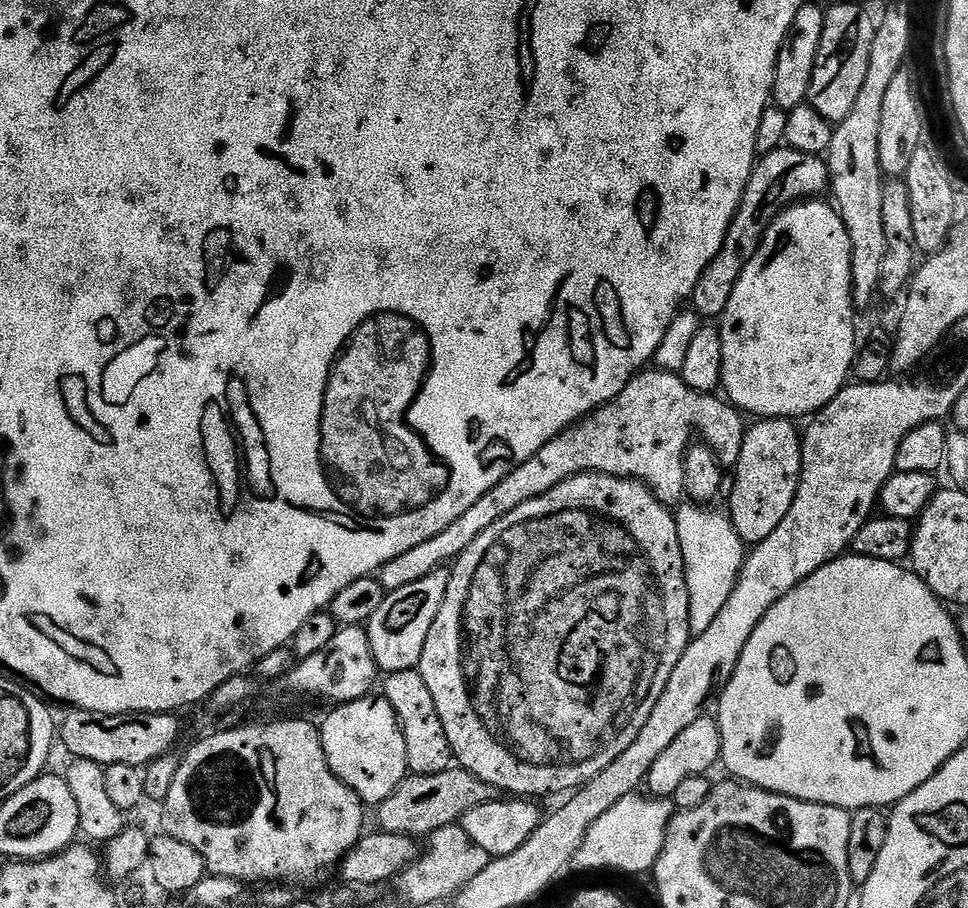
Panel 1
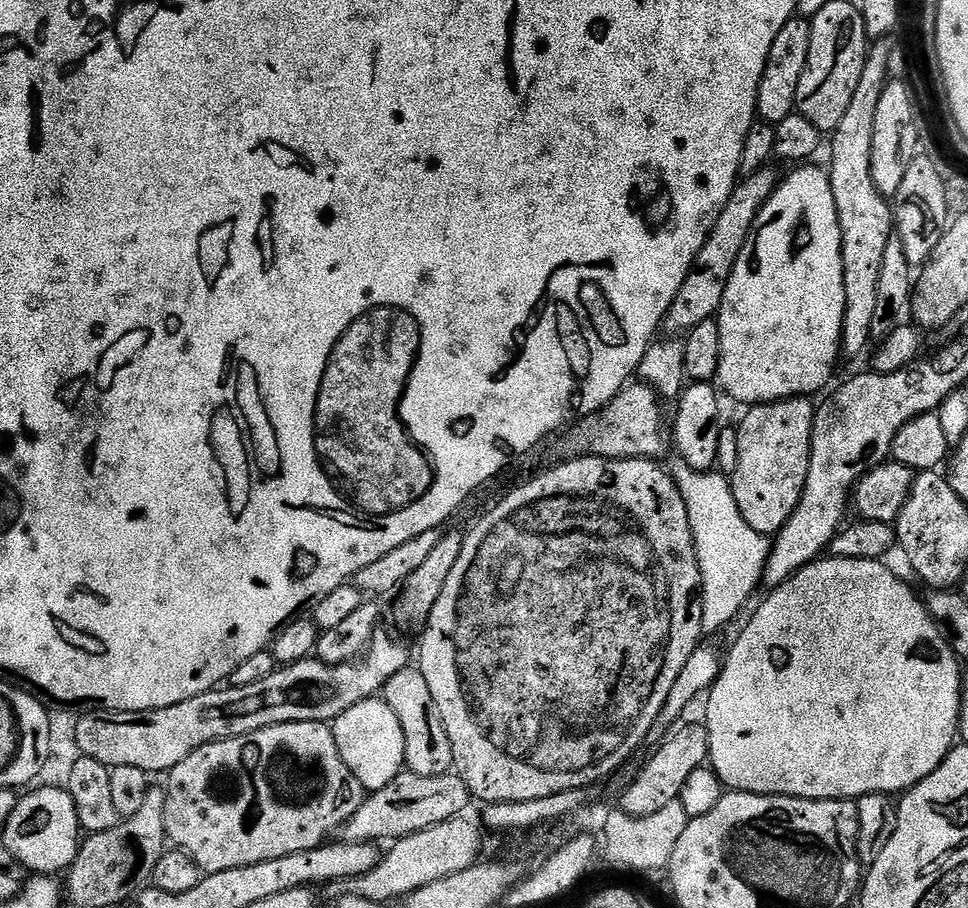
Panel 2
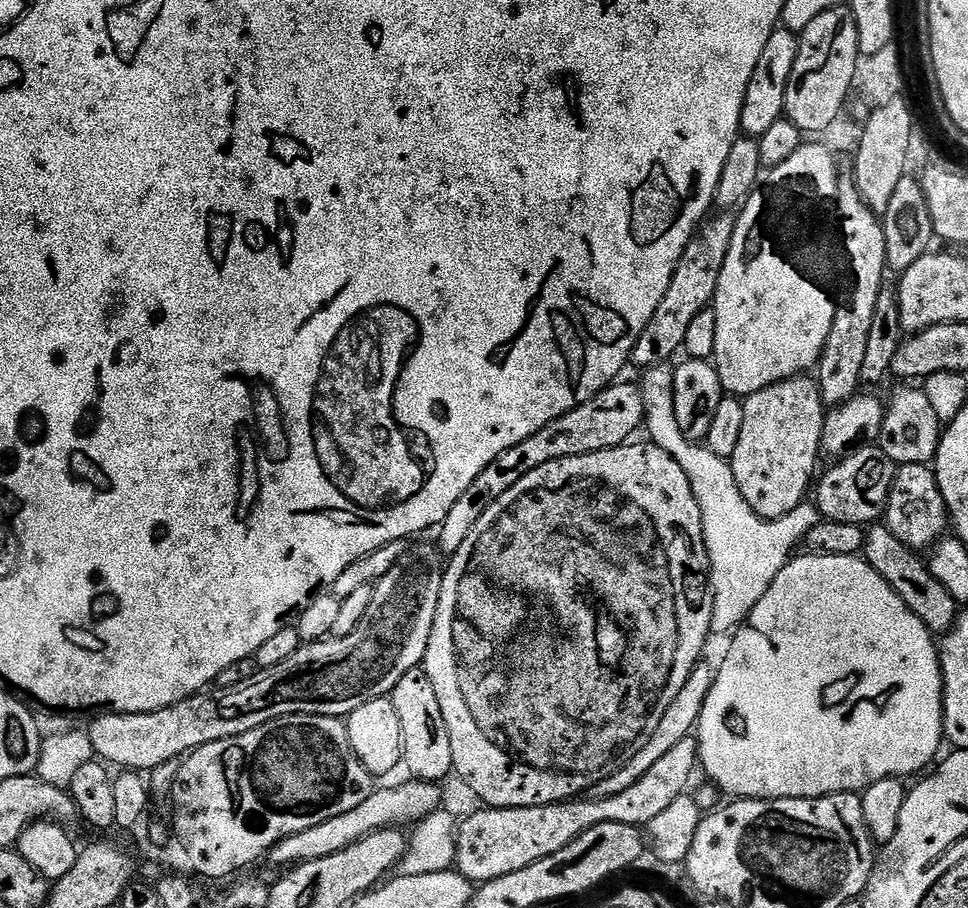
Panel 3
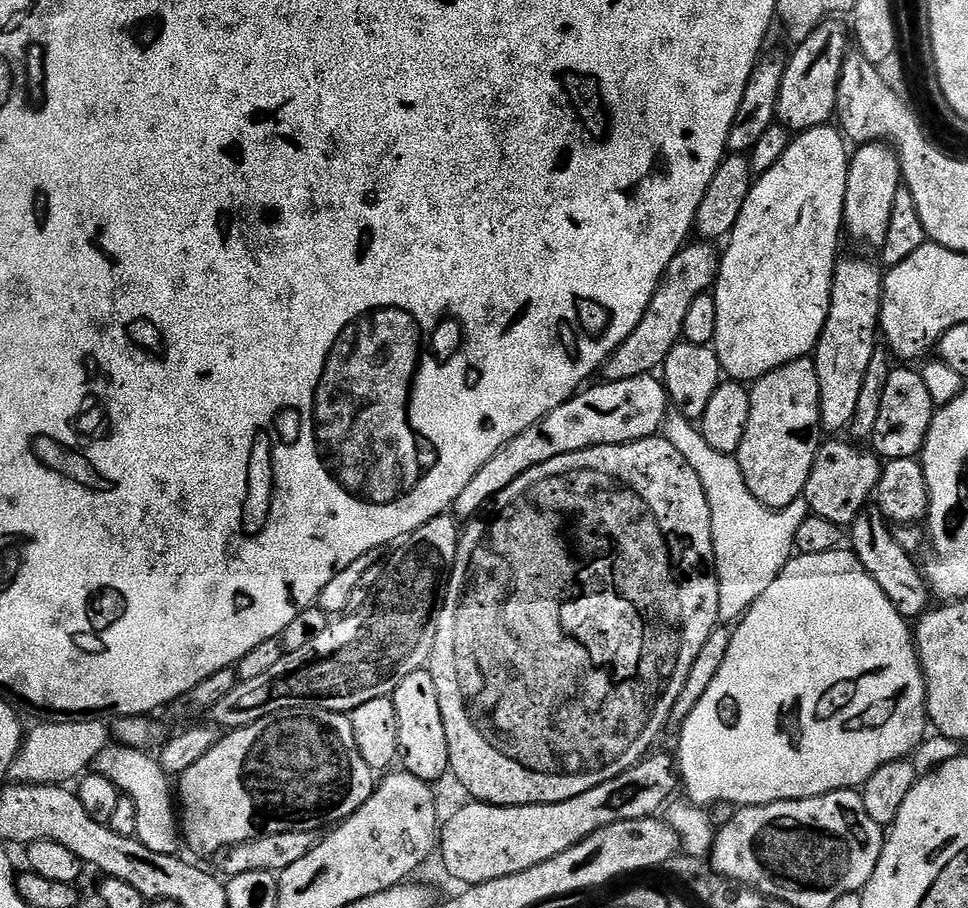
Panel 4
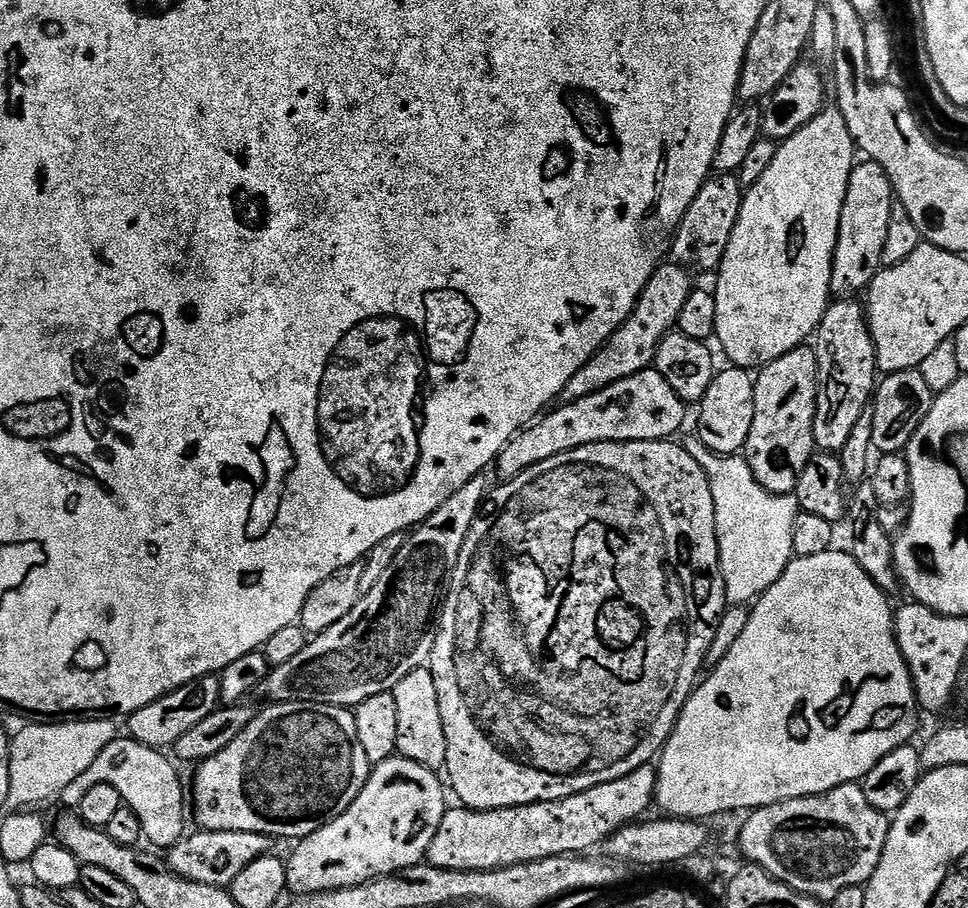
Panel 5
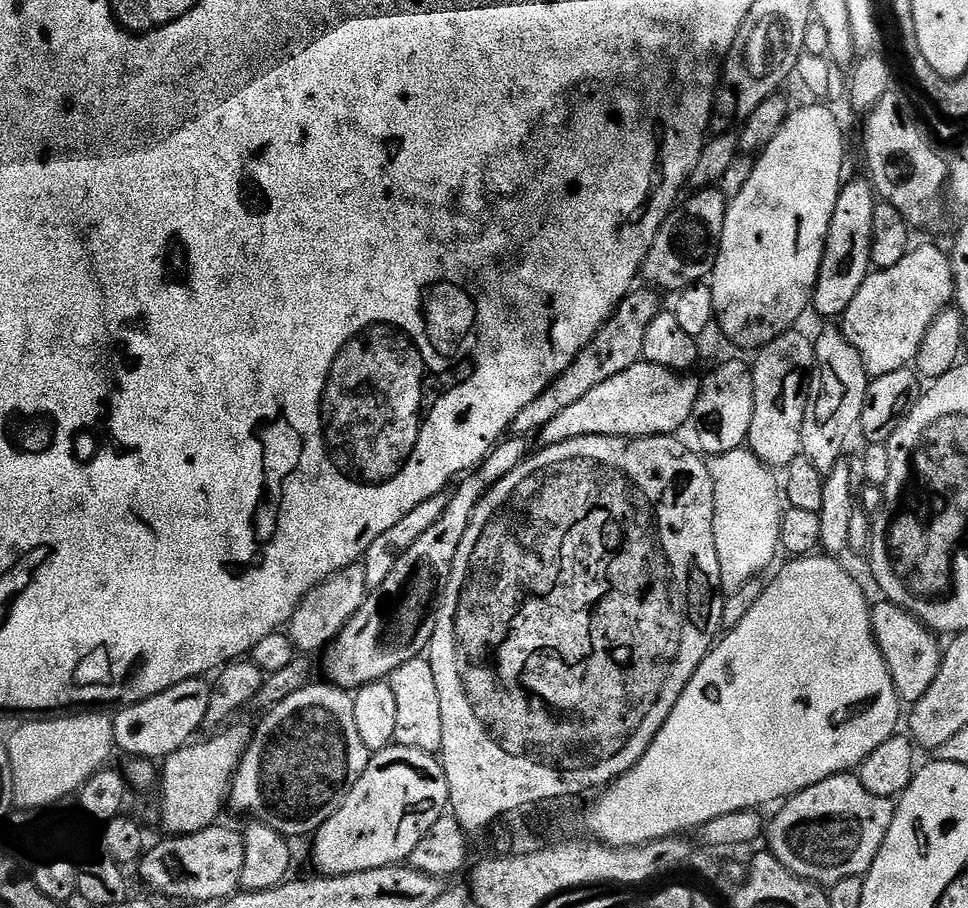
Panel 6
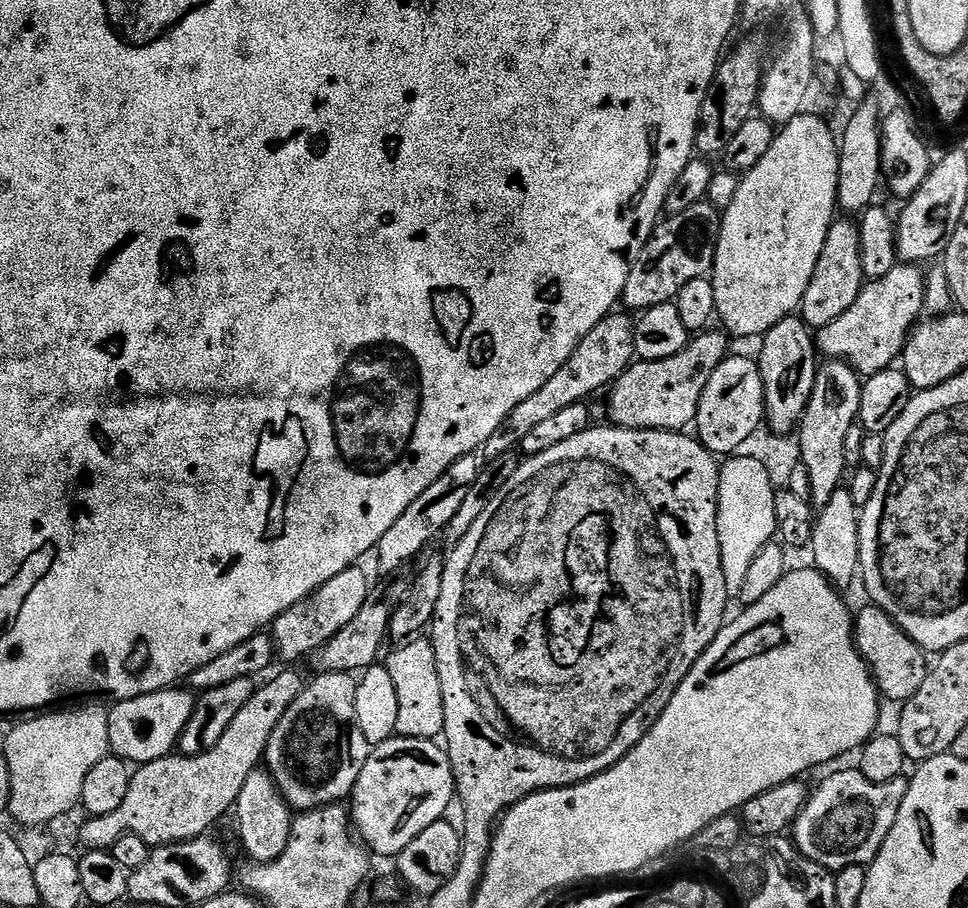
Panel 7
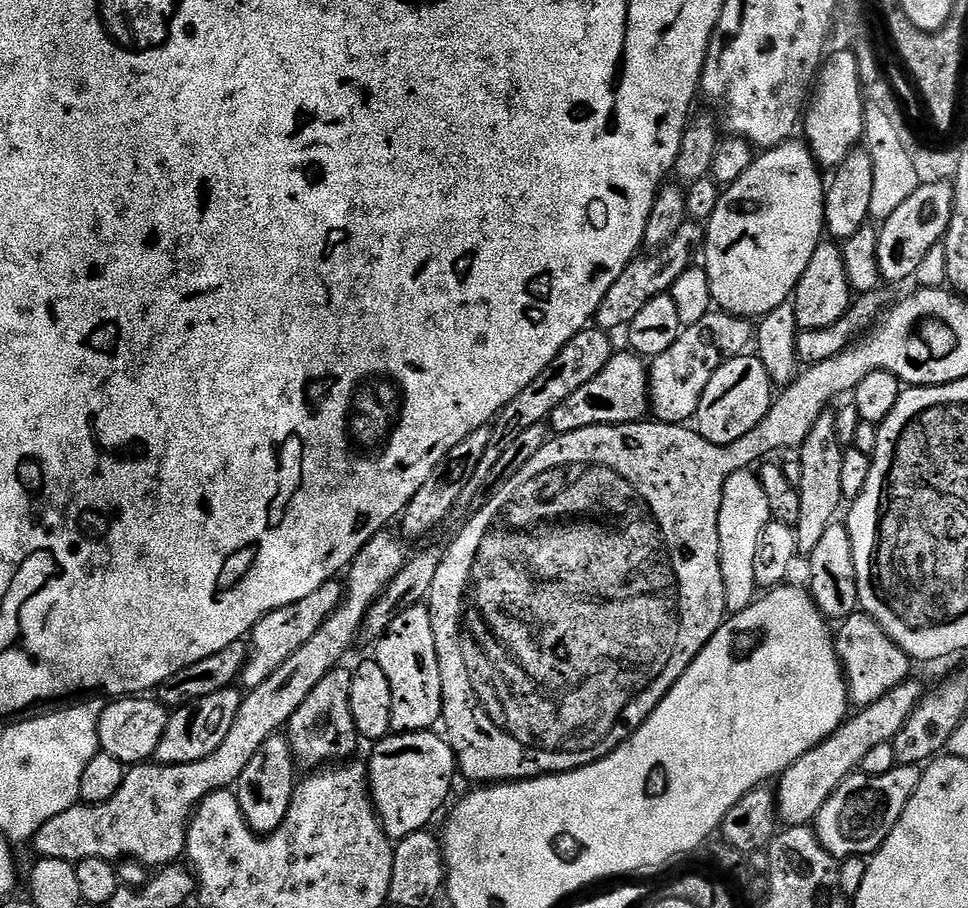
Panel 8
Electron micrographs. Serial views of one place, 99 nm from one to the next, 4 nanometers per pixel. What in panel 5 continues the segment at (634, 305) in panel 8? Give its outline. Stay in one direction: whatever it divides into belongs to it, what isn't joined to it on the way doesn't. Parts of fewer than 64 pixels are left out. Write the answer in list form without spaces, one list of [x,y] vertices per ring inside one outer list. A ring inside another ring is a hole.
[[[716,174],[709,178],[702,186],[698,198],[694,198],[690,210],[686,210],[682,222],[676,227],[676,234],[670,245],[671,259],[689,270],[701,268],[708,272],[711,268],[712,271],[719,269],[726,254],[726,246],[730,246],[730,234],[734,234],[744,194],[745,189],[739,175]]]

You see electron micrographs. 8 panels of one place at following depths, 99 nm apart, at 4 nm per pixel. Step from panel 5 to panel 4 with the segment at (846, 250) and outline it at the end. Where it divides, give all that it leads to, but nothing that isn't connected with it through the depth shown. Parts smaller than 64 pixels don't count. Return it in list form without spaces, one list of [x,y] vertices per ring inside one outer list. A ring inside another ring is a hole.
[[[883,142],[861,144],[851,153],[848,162],[848,181],[844,199],[844,228],[860,244],[879,250],[886,242],[886,230],[890,230],[890,213],[894,211],[894,194],[902,187],[900,160],[895,151]]]

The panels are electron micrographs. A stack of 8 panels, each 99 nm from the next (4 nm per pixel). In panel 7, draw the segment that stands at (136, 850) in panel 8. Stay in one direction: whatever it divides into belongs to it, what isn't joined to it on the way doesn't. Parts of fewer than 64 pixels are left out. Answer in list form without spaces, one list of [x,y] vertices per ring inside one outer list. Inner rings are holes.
[[[280,672],[273,680],[265,679],[257,687],[255,694],[238,710],[237,716],[226,726],[226,734],[218,738],[212,749],[206,754],[197,756],[182,756],[173,754],[163,756],[149,764],[139,765],[132,772],[130,790],[126,790],[126,798],[114,814],[102,814],[88,818],[81,828],[79,843],[88,850],[111,850],[114,842],[123,836],[137,836],[146,842],[149,849],[161,848],[167,844],[181,844],[187,840],[197,840],[205,835],[224,815],[231,813],[236,807],[238,794],[242,794],[242,786],[246,786],[246,778],[261,767],[264,751],[270,742],[270,734],[274,734],[274,726],[282,722],[282,714],[286,714],[289,706],[296,701],[298,694],[302,694],[306,683],[296,672]]]

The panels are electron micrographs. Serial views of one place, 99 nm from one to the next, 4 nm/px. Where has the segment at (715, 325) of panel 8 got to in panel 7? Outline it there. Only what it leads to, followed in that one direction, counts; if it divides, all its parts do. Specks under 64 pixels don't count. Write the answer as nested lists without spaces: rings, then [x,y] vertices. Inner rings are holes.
[[[705,330],[693,335],[678,354],[661,360],[634,362],[611,385],[608,416],[617,428],[645,428],[659,432],[679,432],[695,421],[706,384],[729,355],[729,337],[723,331]]]

